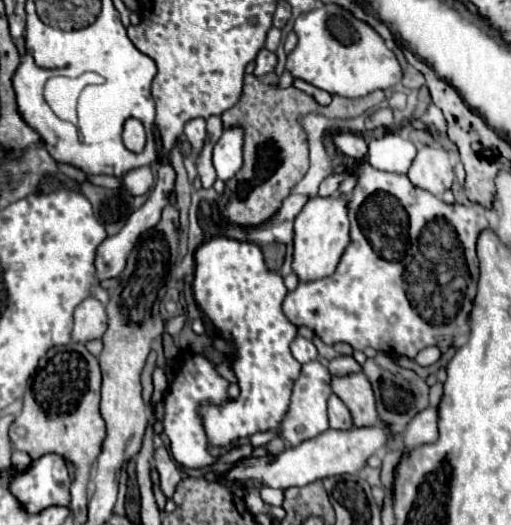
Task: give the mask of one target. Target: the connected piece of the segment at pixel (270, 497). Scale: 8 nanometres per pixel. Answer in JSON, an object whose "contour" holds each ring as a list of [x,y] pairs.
{"contour":[[[263,487],[263,489],[259,491],[259,495],[261,495],[261,499],[263,499],[267,505],[271,505],[271,507],[279,507],[281,501],[283,501],[283,491],[281,491],[281,489]]]}

